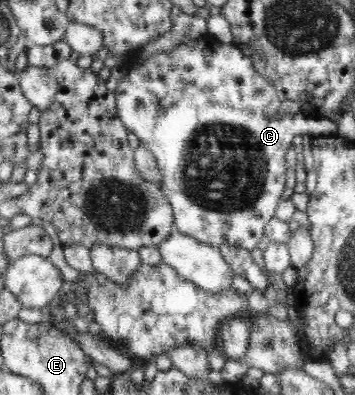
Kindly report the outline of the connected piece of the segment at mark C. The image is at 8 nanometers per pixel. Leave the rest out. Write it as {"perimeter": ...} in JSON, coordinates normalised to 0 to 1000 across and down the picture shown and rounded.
{"perimeter":[[[592,84],[575,86],[530,111],[507,111],[485,127],[439,132],[434,142],[411,147],[383,175],[377,167],[366,175],[355,172],[344,200],[321,215],[318,238],[327,246],[327,276],[332,276],[338,304],[358,327],[389,344],[394,365],[406,367],[439,397],[445,425],[456,438],[454,478],[490,532],[490,572],[501,577],[507,590],[530,592],[575,618],[594,618],[600,625],[648,620],[701,635],[718,630],[746,595],[744,577],[775,549],[780,516],[806,476],[806,430],[811,430],[814,418],[800,397],[823,372],[828,347],[859,344],[870,349],[876,344],[946,342],[949,334],[946,309],[924,299],[862,296],[851,289],[808,291],[792,268],[794,253],[783,248],[772,220],[761,205],[718,177],[713,152],[656,111],[611,106]]]}

